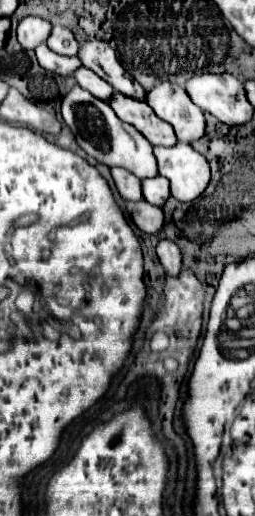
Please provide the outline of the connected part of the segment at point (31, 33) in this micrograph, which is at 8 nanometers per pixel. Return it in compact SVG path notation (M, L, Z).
M25 17L17 27L17 37L23 49L35 49L45 43L51 33L51 23L41 17Z

